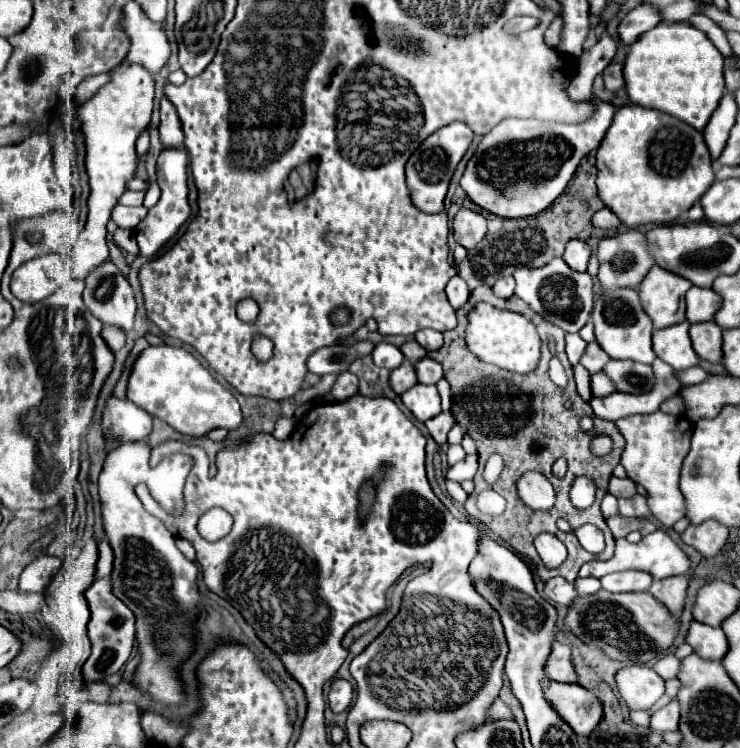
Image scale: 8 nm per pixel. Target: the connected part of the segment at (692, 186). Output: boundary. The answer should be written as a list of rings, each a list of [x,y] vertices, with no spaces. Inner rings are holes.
[[[640,105],[616,109],[612,125],[596,151],[596,169],[600,199],[628,227],[676,221],[716,181],[702,133],[672,115]]]

